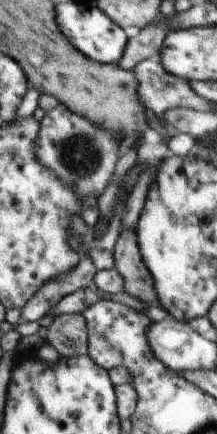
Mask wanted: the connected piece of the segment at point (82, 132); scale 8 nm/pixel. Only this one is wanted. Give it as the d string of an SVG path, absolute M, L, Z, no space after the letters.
M59 104L45 112L38 122L38 132L34 150L42 166L52 170L64 184L76 190L82 200L81 217L88 223L96 221L98 198L104 193L114 174L116 163L120 159L120 144L110 130L104 130L80 116L70 114L70 108Z

